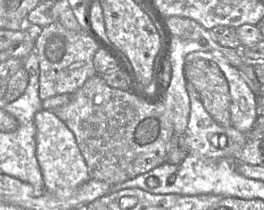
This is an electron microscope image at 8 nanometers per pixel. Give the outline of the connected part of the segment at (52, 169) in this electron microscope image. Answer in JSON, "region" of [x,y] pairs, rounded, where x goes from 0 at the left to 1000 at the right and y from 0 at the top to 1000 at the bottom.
{"region":[[[152,524],[129,552],[136,600],[136,748],[167,857],[167,900],[197,924],[269,924],[273,905],[341,852],[326,771],[277,629],[201,529]]]}

